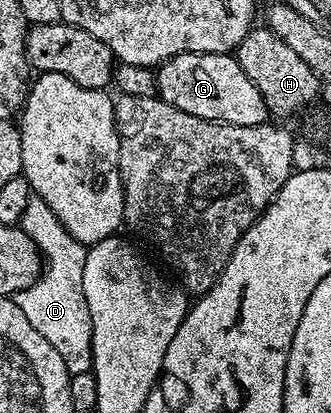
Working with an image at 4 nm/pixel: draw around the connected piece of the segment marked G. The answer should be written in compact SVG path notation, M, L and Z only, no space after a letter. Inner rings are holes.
M227 53L175 55L156 66L155 76L157 96L171 103L171 107L187 111L187 115L239 127L255 127L270 120L269 108L267 103L263 103L263 95L259 95L255 83L243 75L243 67L239 67L236 56Z

